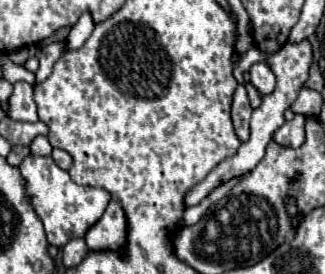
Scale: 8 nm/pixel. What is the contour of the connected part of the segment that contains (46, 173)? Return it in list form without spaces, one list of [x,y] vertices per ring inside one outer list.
[[[27,155],[19,165],[21,177],[25,179],[25,193],[37,217],[43,223],[47,241],[55,247],[63,247],[73,237],[83,237],[85,231],[103,215],[111,195],[101,187],[83,187],[73,183],[67,171],[59,169],[51,157]]]

